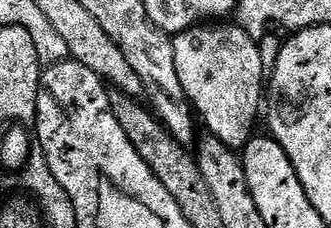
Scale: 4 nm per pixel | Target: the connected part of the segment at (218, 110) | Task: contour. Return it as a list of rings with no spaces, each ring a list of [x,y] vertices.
[[[205,24],[185,30],[173,38],[175,52],[176,74],[183,90],[194,106],[202,125],[208,133],[222,140],[229,147],[241,150],[254,135],[253,126],[259,112],[263,94],[265,69],[262,64],[260,43],[250,37],[240,26],[225,26],[229,24]]]

